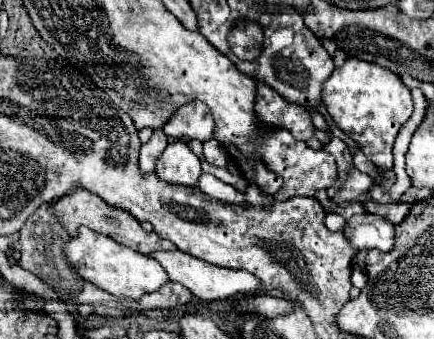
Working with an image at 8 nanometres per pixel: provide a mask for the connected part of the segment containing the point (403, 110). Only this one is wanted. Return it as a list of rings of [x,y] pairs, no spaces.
[[[349,57],[345,65],[335,67],[331,77],[323,83],[323,105],[331,115],[333,123],[351,137],[359,149],[363,149],[365,157],[383,171],[393,169],[393,141],[401,129],[401,125],[413,113],[411,91],[403,85],[403,81],[383,69],[379,65],[371,65]]]

